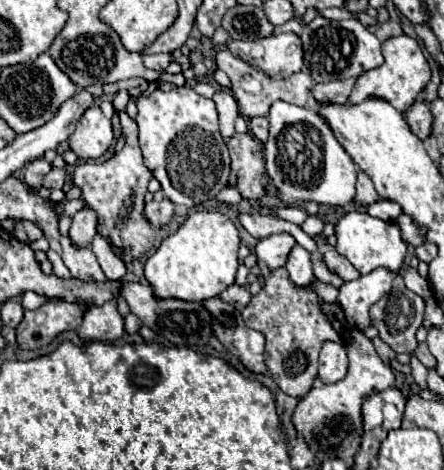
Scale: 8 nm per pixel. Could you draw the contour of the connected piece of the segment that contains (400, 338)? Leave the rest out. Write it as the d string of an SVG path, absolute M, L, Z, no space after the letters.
M400 277L394 281L392 291L382 295L372 305L370 317L372 317L372 325L378 327L378 331L380 331L380 339L386 341L396 353L414 353L414 349L418 345L414 333L422 325L422 319L424 319L424 301L420 295L406 289L406 285L402 283Z

